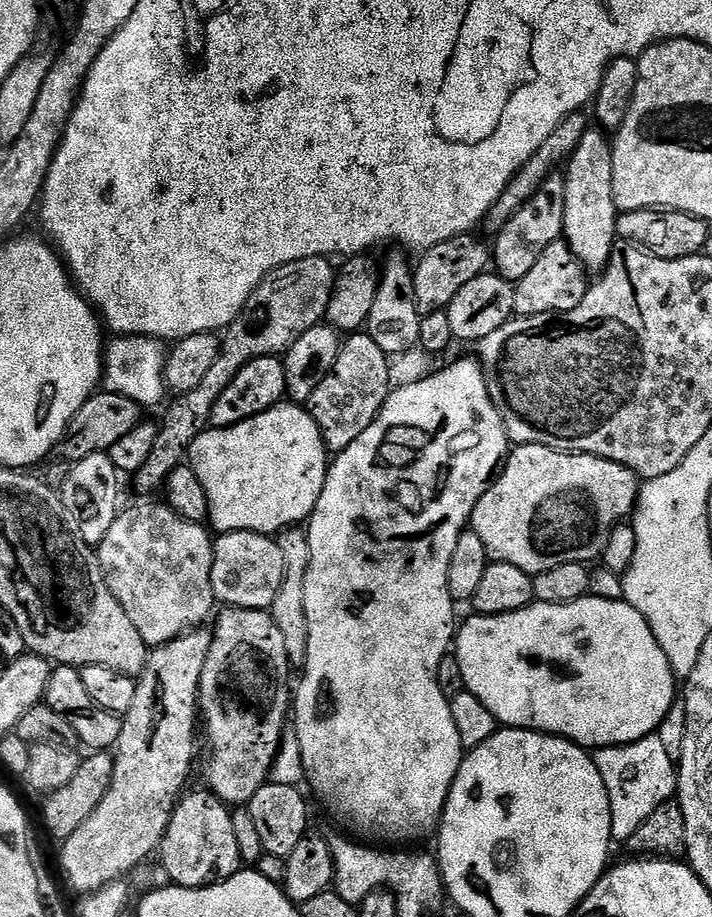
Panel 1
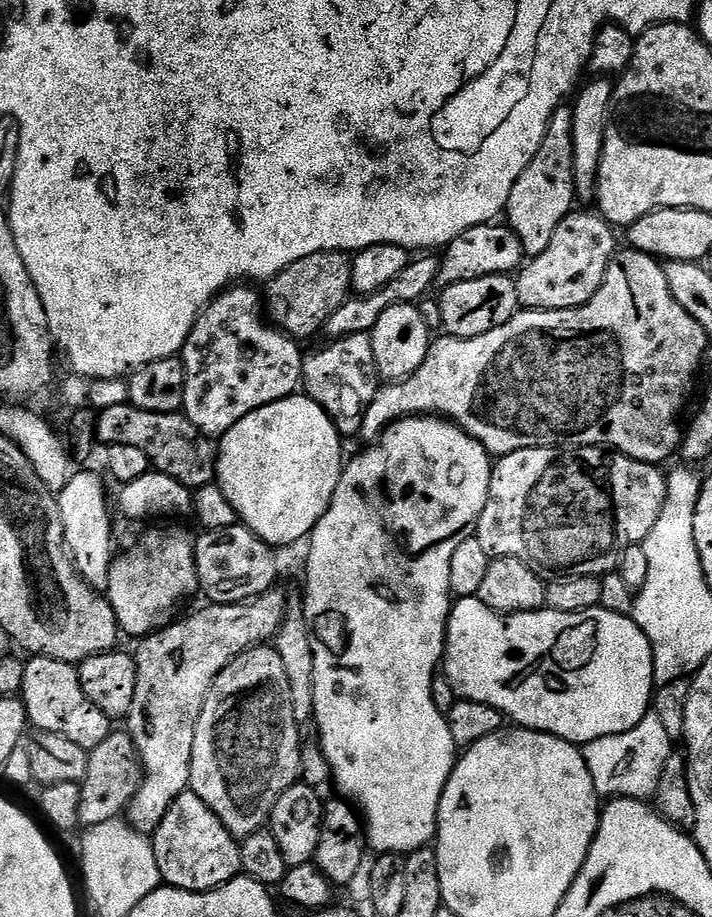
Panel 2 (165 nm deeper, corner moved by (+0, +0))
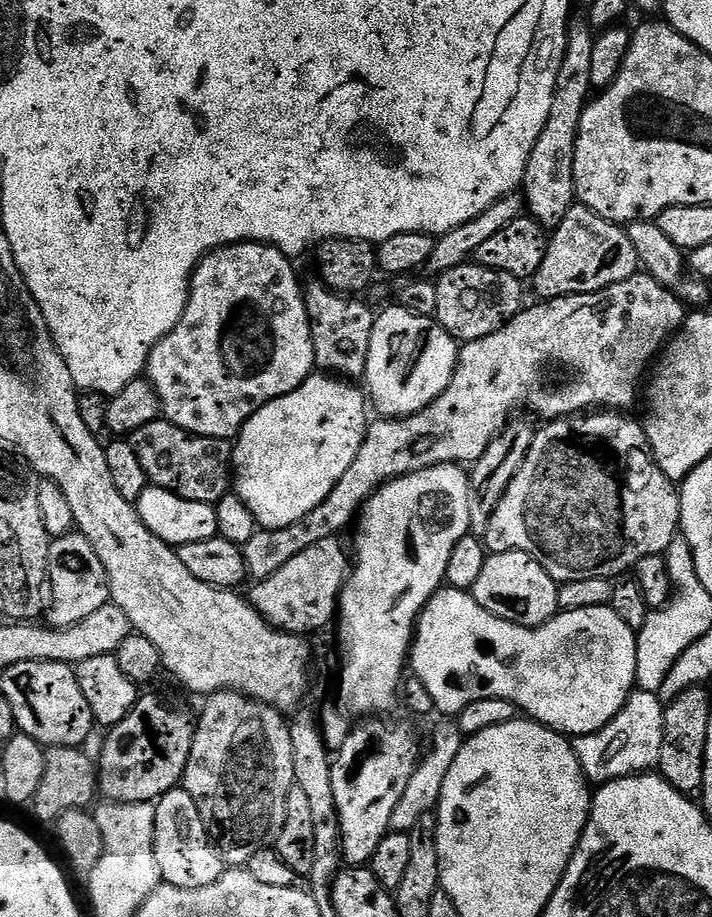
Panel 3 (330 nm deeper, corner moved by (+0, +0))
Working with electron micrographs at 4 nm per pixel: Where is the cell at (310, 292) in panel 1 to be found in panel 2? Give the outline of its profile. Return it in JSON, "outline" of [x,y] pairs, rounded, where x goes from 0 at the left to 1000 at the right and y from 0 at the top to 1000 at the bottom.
{"outline":[[[448,275],[419,281],[402,294],[375,306],[374,345],[393,361],[417,372],[448,363],[456,351],[494,318],[494,279],[486,275]]]}

